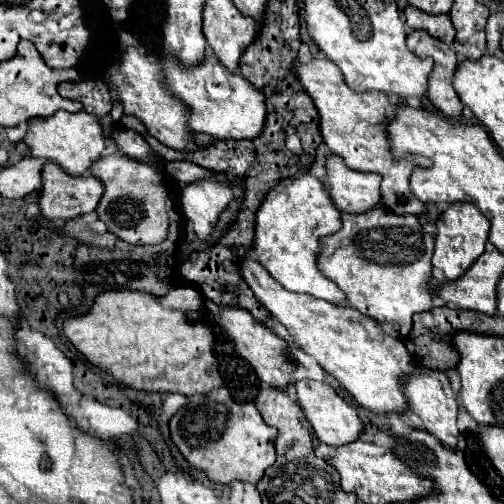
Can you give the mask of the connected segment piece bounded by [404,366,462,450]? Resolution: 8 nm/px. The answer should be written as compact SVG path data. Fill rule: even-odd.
M418 366L418 372L414 376L410 376L404 382L406 388L406 396L408 396L408 404L410 410L422 418L426 430L430 434L434 434L438 440L442 440L446 446L450 446L452 450L458 448L458 440L462 436L462 432L456 426L456 418L458 418L458 402L456 402L456 394L450 388L450 380L444 372L438 370L428 370L424 366Z

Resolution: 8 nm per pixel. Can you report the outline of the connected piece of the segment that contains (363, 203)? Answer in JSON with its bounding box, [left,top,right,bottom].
[326,158,380,214]

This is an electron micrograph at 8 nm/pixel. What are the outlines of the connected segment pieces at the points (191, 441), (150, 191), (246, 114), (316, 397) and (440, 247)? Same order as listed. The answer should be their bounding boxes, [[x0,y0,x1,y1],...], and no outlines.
[[170,388,276,484],[90,152,170,244],[166,56,266,140],[296,380,364,448],[432,204,490,282]]

